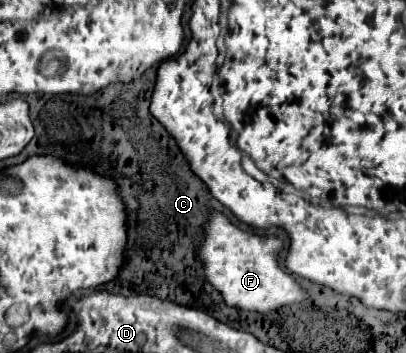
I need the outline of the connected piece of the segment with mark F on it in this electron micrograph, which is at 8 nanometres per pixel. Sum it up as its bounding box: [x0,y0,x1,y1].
[199,212,305,312]

